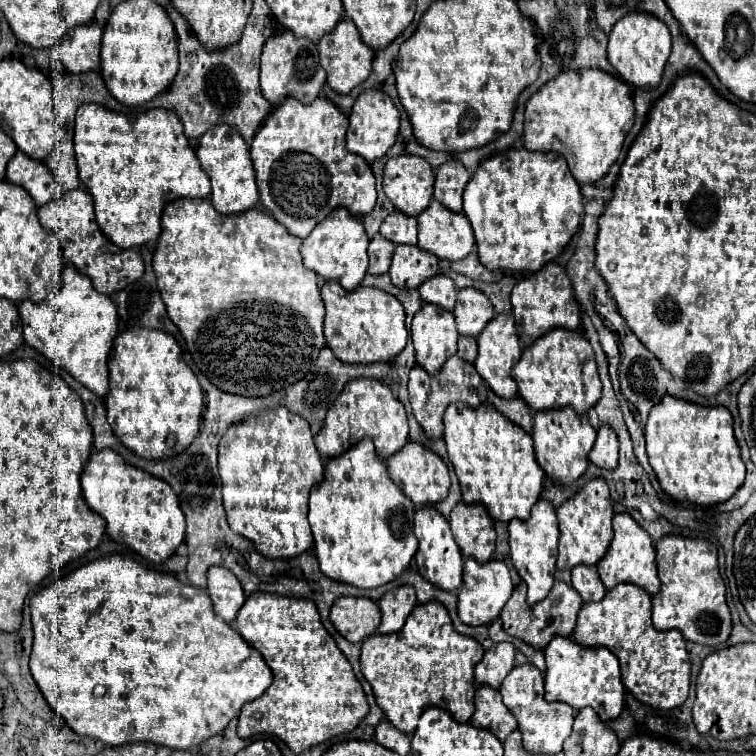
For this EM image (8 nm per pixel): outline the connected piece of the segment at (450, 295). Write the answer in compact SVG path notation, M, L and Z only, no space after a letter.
M437 274L433 278L429 278L429 282L425 282L421 288L421 298L423 302L431 302L437 304L445 310L453 310L455 306L455 296L457 296L457 288L453 284L453 280L445 274Z

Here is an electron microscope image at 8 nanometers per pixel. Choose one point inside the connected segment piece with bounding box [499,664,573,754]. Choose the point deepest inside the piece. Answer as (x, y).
(545, 726)

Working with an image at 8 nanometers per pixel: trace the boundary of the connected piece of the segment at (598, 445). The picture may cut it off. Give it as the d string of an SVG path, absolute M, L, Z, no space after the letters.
M601 426L597 430L597 440L589 452L589 460L605 470L617 468L617 456L619 456L619 440L613 428Z

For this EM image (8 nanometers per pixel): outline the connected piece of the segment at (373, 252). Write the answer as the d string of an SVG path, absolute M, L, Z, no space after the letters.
M375 234L369 244L369 274L385 274L391 266L395 244L383 238L381 234Z

